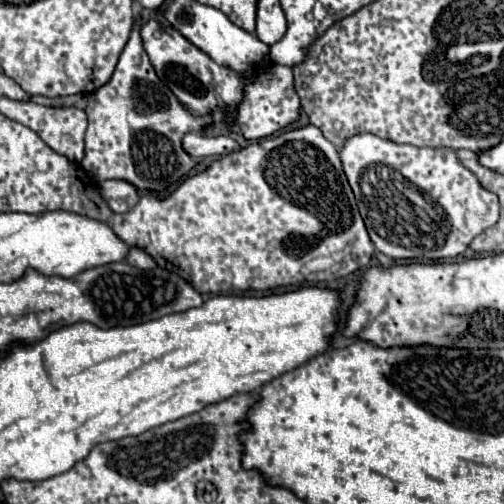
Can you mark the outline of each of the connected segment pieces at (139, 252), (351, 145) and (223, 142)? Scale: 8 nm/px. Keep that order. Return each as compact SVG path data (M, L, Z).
M138 247L130 249L130 253L128 253L128 257L126 257L126 263L136 265L136 267L140 267L140 269L156 269L156 267L158 267L158 265L154 263L154 259L152 259L144 249L138 249Z
M372 133L350 137L340 151L344 173L356 195L360 215L374 247L392 259L448 259L462 255L472 239L498 221L498 197L462 165L456 151L446 147L414 147L380 139Z
M186 133L182 139L184 151L198 159L198 157L208 157L208 155L226 155L234 149L238 149L238 143L232 137L220 135L220 137L204 137L202 133Z

